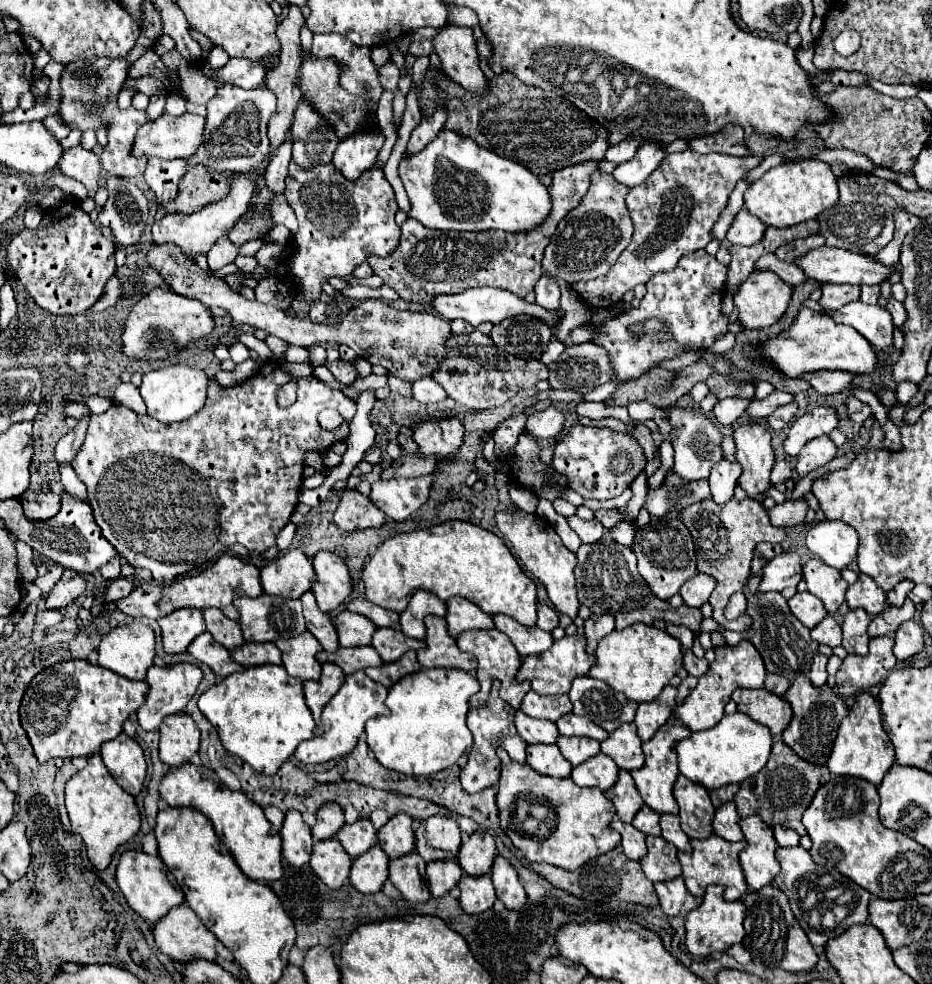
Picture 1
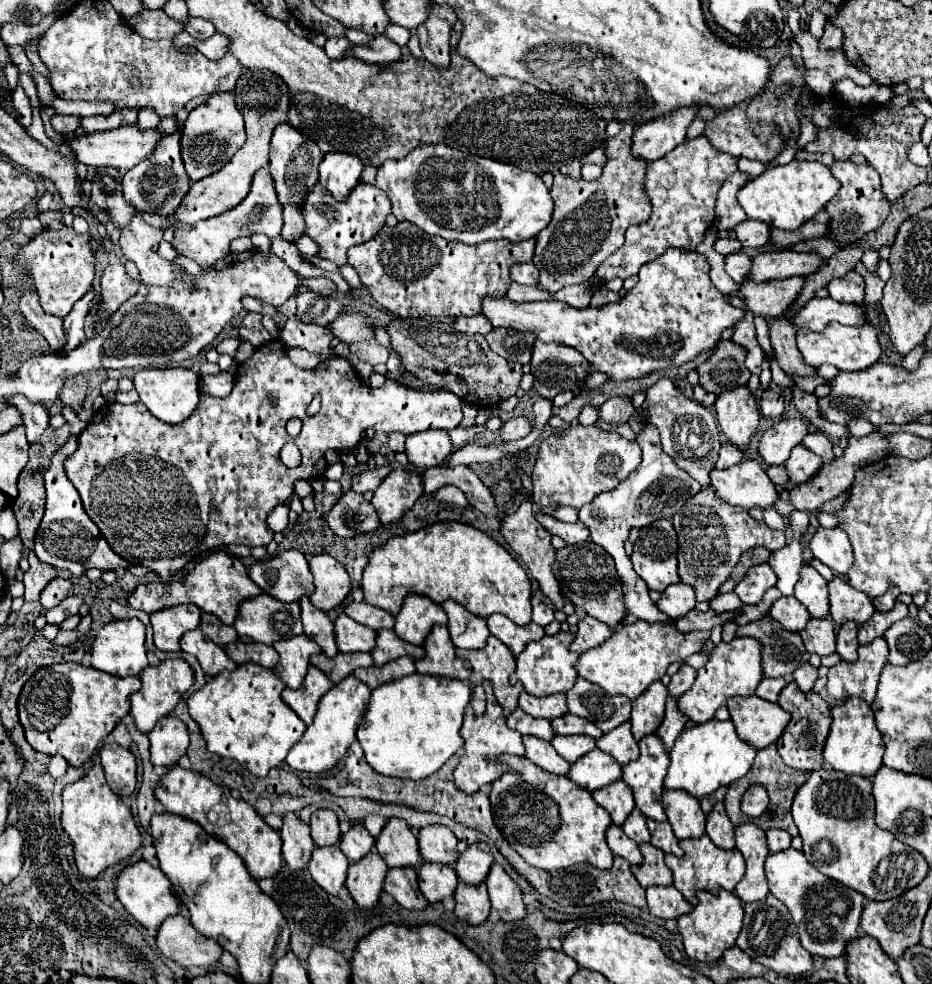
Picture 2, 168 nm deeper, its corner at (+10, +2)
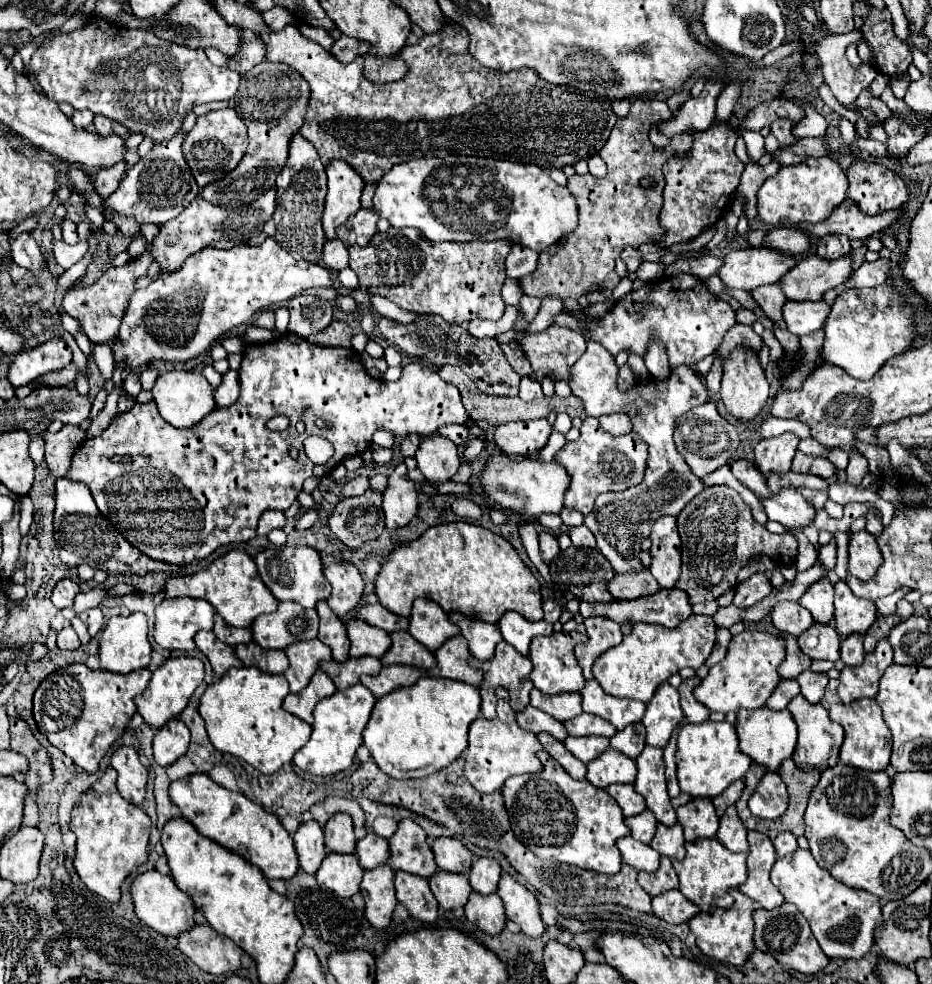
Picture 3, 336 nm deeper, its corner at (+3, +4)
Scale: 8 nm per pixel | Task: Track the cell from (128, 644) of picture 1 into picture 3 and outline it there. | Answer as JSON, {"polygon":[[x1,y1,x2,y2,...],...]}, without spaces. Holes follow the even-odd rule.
{"polygon":[[136,612,130,616,112,616,100,636,100,668,108,672,128,674,150,668,152,648,148,642,146,616]]}

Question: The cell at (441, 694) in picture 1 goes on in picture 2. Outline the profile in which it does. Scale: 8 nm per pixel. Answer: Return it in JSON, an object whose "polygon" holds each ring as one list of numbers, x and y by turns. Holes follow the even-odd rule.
{"polygon":[[417,672,375,688,369,710,357,728,365,760,383,776,409,780,431,776,461,750,463,738,459,730,469,700,471,688,467,682]]}

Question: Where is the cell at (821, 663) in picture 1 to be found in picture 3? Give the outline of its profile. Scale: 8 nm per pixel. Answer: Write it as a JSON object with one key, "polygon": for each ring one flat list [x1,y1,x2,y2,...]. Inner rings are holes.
{"polygon":[[806,670,802,672,798,678,798,684,800,684,800,690,802,690,802,696,810,702,810,704,818,704,824,696,824,688,828,684,828,674,824,672,812,672,812,670]]}

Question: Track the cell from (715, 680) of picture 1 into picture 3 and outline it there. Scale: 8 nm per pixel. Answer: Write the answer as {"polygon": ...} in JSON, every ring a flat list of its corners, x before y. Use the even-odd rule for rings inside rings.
{"polygon":[[750,632,730,640,726,658,710,668,708,676,694,688,694,698,702,702,710,712,736,712,740,708,760,708,780,682,776,668,784,660,784,642,768,632]]}

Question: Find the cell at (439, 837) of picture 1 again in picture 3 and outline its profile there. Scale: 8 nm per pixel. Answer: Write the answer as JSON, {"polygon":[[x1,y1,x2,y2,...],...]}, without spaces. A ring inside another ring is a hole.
{"polygon":[[440,836,432,842,432,852,440,870,468,874,472,866,472,852,456,838]]}

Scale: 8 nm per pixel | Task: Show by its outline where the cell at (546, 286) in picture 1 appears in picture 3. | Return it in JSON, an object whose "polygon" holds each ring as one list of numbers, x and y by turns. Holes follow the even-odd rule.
{"polygon":[[514,244,508,258,506,258,506,272,510,278,524,278,526,274,532,274,538,264,538,252,526,250,526,246]]}

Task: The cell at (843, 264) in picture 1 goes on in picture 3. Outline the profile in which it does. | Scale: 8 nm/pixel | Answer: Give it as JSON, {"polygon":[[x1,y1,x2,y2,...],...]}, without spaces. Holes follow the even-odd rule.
{"polygon":[[744,248,732,250,726,258,718,276,728,288,754,290,758,286,780,282,780,278,796,266,790,254,770,248]]}

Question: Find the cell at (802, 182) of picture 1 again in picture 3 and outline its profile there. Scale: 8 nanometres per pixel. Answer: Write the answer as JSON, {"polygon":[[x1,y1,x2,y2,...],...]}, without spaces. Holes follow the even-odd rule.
{"polygon":[[828,156,808,158,796,166,780,166,778,174,766,178,758,190,758,218,768,226,796,226,800,222,822,222,830,216,834,206,846,200,848,180,844,170]]}

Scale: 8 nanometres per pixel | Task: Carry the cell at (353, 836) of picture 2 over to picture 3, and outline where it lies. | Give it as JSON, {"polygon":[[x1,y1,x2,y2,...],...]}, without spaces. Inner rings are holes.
{"polygon":[[368,832,364,838,360,838,356,842,354,852,356,852,356,856,358,856,364,870,372,870,372,868,380,866,382,862,386,862,390,858,388,840,374,834,374,832]]}

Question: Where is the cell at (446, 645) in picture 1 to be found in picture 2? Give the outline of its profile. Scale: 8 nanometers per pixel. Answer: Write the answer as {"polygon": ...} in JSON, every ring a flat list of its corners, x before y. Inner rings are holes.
{"polygon":[[435,626,431,634,425,640,425,658,415,660,419,674,431,674,431,676,445,676,445,678,457,678,457,680,469,680,469,664,463,658,457,658,455,646,449,638,447,626]]}

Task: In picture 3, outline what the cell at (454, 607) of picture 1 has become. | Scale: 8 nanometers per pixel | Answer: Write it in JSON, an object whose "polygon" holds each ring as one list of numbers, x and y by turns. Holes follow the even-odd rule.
{"polygon":[[458,610,450,614,450,620,460,628,462,636,468,640,468,648,474,658,488,660,494,656,494,648,502,640,498,626,490,626,490,622,478,622,478,618,462,618]]}

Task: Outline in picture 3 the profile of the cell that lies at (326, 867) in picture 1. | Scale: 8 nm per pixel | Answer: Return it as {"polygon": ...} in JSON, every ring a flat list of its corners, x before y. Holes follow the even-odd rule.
{"polygon":[[328,852,316,872,316,878,320,886,330,888,336,896,350,898,360,890,362,872,364,868,360,866,356,854]]}

